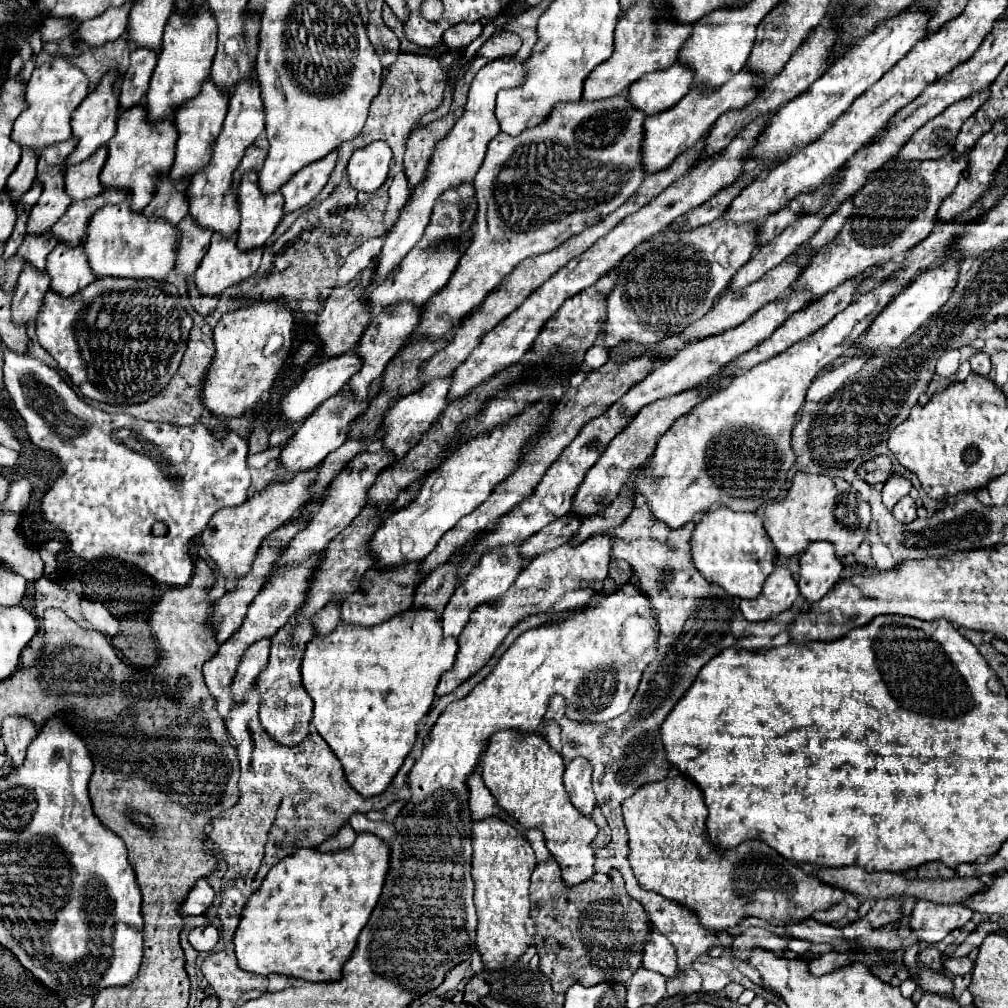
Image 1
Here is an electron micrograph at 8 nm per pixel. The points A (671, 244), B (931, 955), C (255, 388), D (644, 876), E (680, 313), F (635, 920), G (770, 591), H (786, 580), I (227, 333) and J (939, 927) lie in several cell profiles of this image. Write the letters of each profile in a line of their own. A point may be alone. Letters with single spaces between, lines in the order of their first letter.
A E
B
C I
D
F
G H
J

